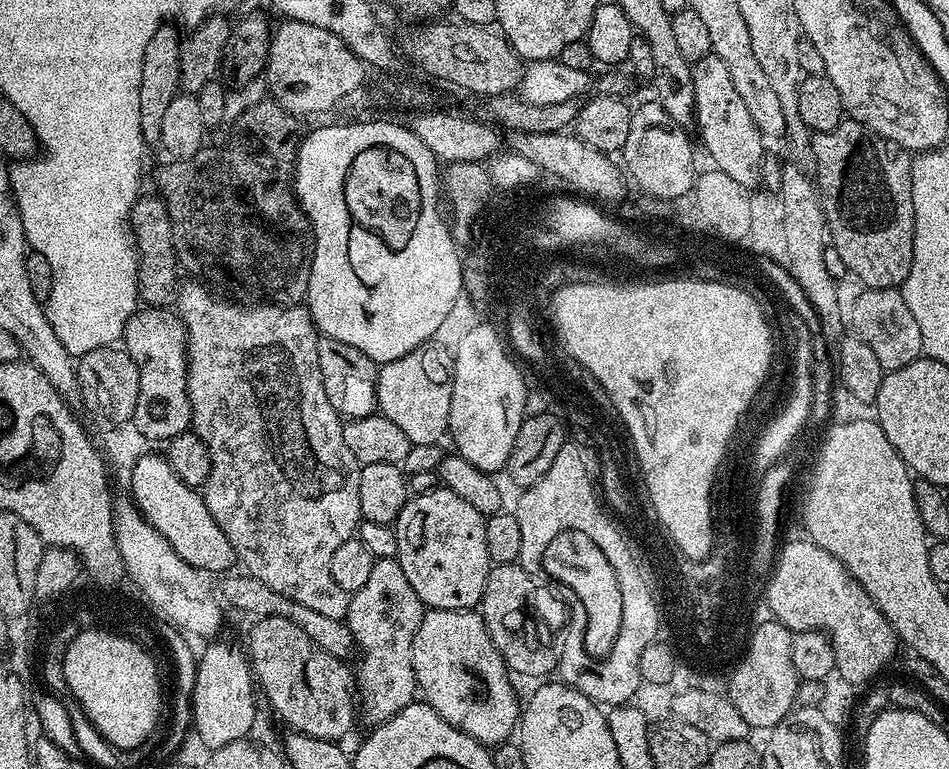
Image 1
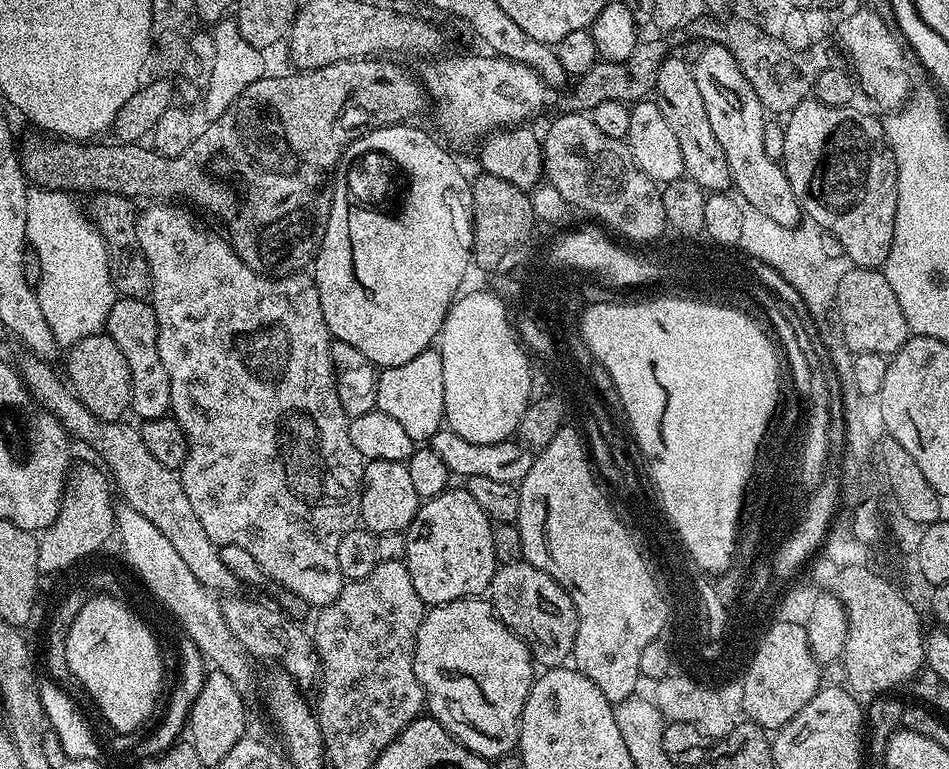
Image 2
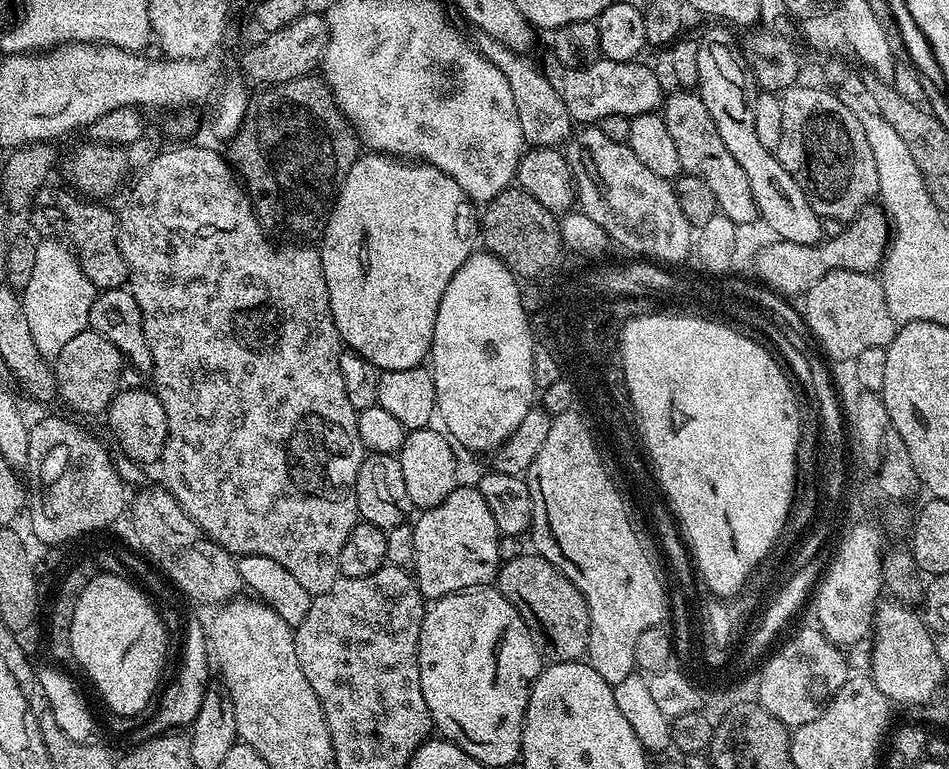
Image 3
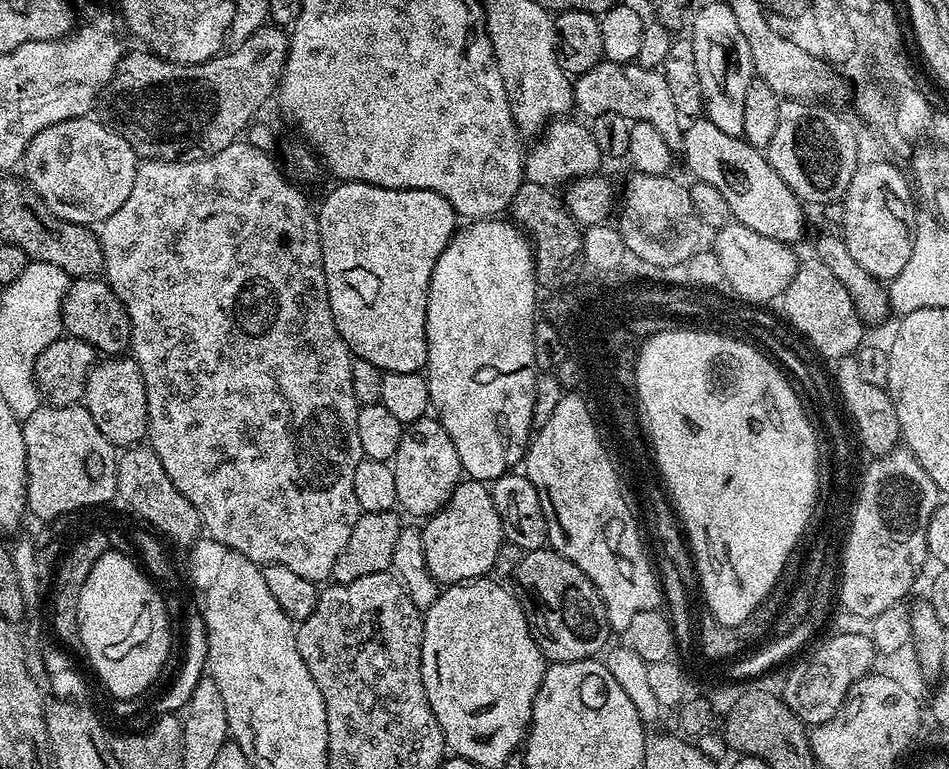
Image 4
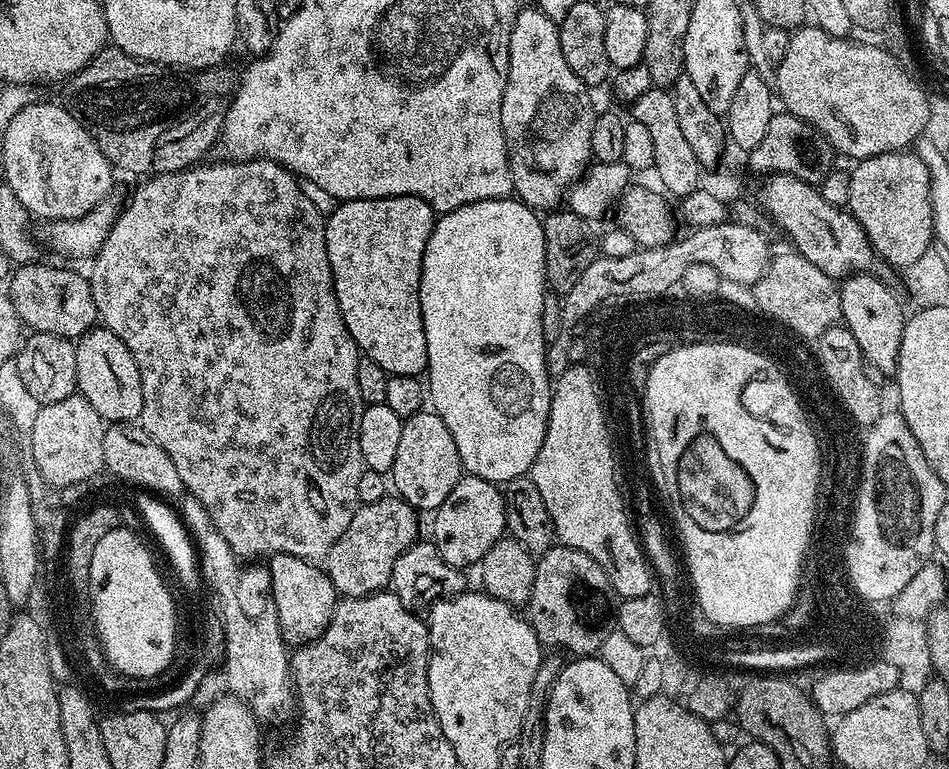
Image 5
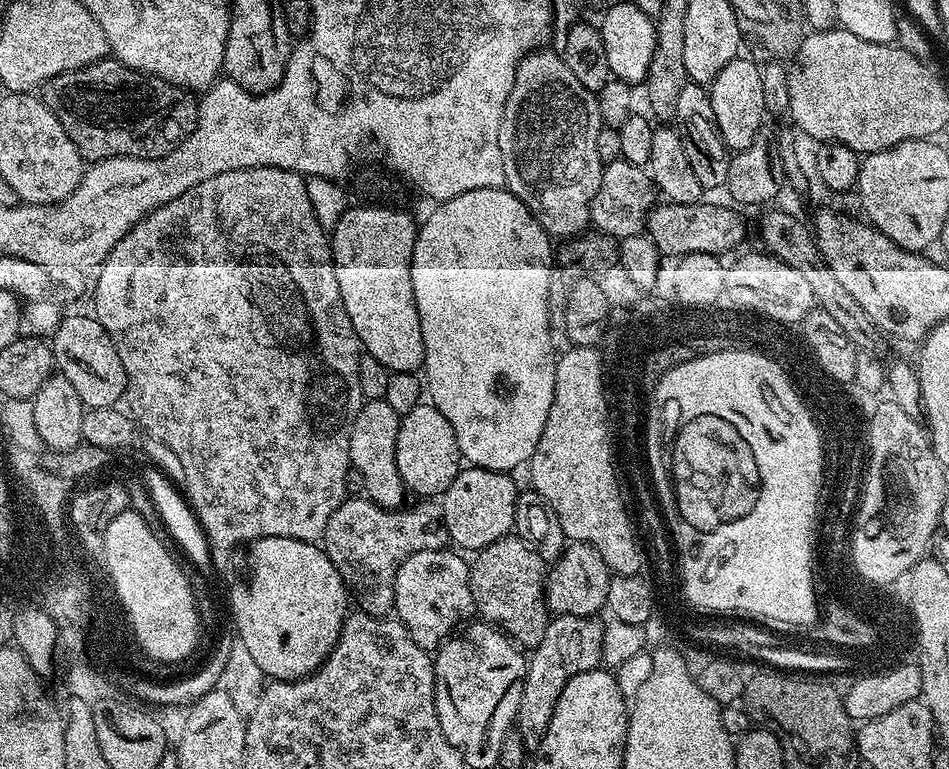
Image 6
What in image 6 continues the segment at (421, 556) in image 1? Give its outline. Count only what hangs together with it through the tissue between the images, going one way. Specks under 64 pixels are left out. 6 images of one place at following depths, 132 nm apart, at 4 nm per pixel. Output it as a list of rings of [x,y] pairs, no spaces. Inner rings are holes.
[[[461,467],[460,473],[450,482],[450,486],[442,493],[442,511],[444,525],[448,531],[448,539],[457,549],[469,548],[472,554],[490,546],[490,542],[498,542],[498,538],[509,535],[516,527],[516,497],[518,487],[513,477],[506,472],[491,472],[485,468]]]

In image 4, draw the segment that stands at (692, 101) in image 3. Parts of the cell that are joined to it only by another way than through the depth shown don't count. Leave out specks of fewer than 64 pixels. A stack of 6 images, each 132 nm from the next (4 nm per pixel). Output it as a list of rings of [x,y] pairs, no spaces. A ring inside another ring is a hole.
[[[696,118],[684,129],[683,156],[685,166],[693,172],[692,176],[697,181],[709,183],[726,198],[729,214],[735,223],[750,226],[750,230],[754,230],[754,234],[762,234],[762,238],[774,238],[789,246],[795,245],[795,240],[803,238],[805,205],[794,194],[794,190],[790,190],[790,186],[778,178],[774,166],[768,164],[768,157],[761,149],[750,146],[741,137],[722,134],[722,130],[718,130],[718,126],[714,126],[714,122],[707,118]]]

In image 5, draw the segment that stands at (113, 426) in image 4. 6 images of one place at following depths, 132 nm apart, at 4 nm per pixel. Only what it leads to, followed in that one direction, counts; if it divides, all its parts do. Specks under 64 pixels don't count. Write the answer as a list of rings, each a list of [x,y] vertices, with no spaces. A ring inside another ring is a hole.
[[[94,326],[75,341],[74,362],[78,366],[76,392],[98,410],[106,422],[139,421],[142,410],[142,378],[134,362],[134,354],[126,350],[126,342],[109,328]]]

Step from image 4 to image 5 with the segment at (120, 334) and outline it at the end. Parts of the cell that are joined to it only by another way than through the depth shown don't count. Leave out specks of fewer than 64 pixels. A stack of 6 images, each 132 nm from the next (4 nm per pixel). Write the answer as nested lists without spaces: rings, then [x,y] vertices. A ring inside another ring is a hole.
[[[40,263],[19,265],[6,284],[7,299],[12,301],[21,325],[32,332],[48,328],[48,334],[70,341],[85,336],[98,320],[89,277],[79,276],[72,268],[55,268],[52,264]]]

